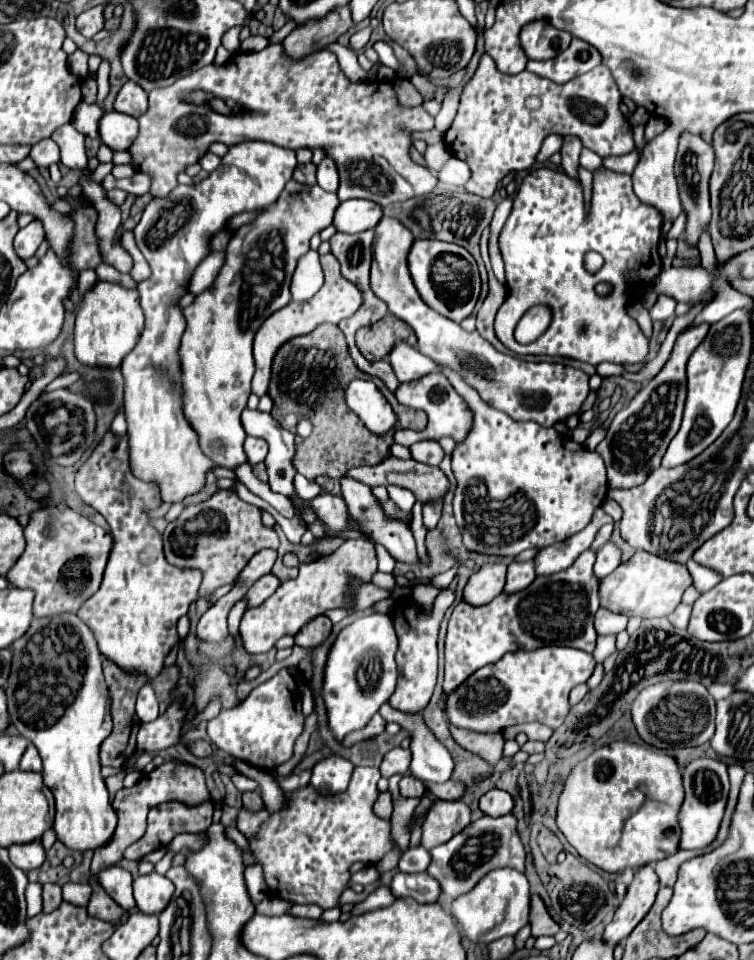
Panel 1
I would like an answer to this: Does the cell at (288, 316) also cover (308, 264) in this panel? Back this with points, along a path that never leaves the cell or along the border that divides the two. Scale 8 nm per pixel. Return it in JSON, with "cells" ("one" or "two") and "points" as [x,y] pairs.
{"cells":"two","points":[[292,300],[296,302],[308,301],[323,286],[324,273],[320,264],[320,256]]}

